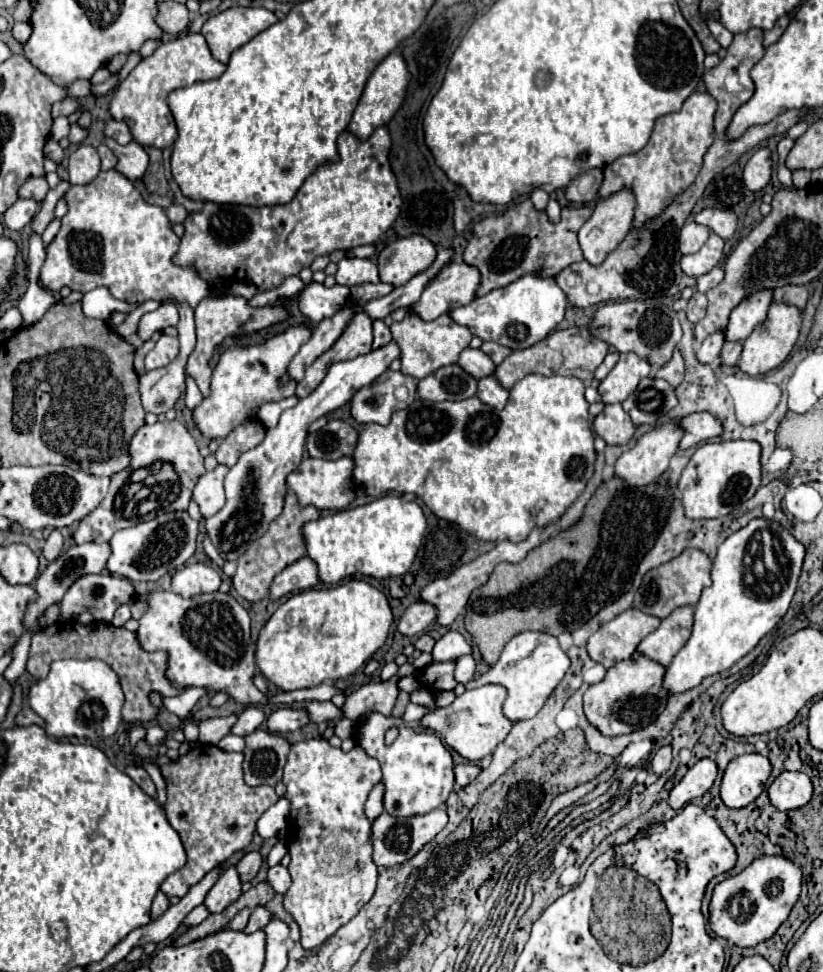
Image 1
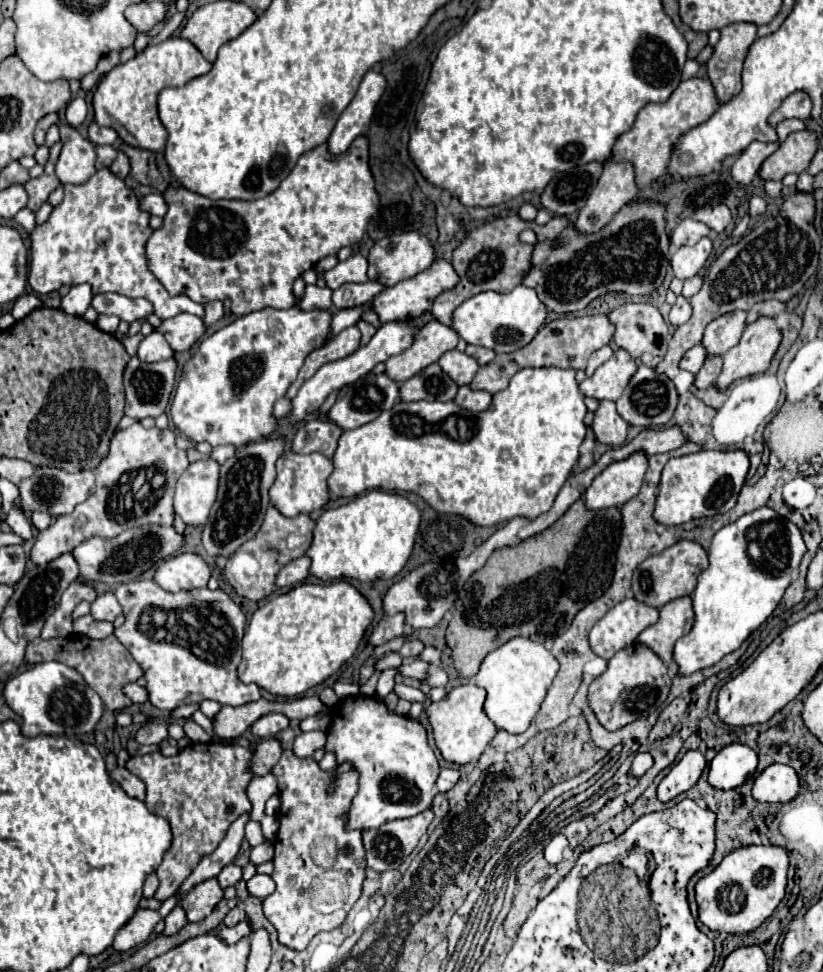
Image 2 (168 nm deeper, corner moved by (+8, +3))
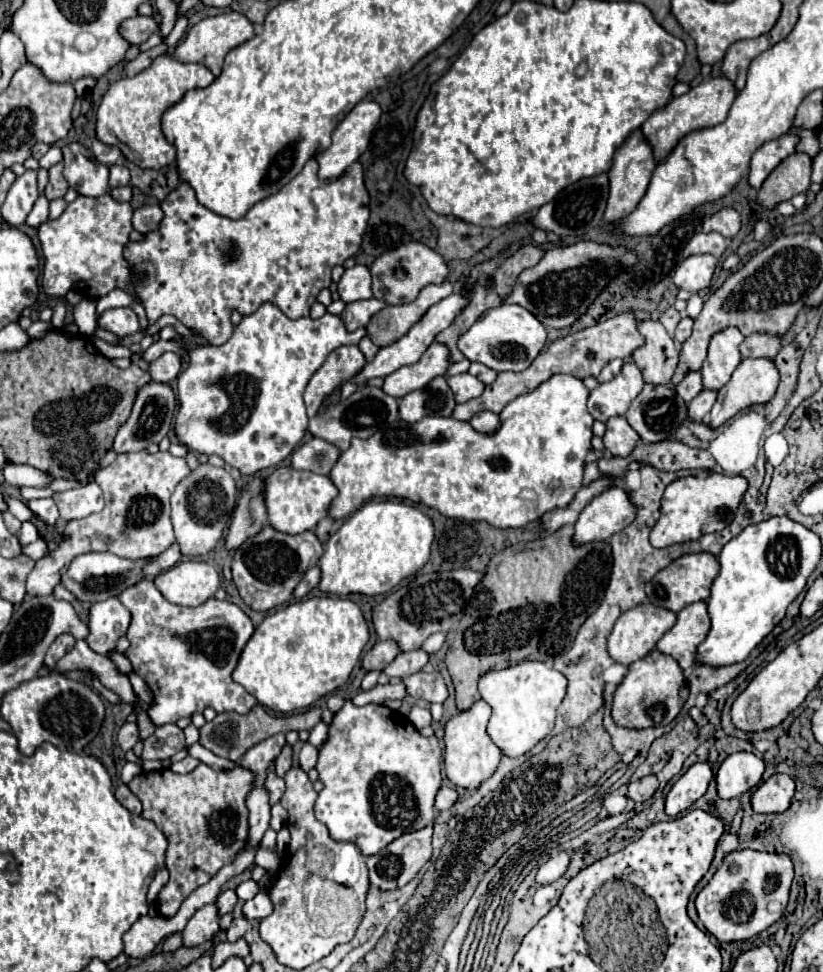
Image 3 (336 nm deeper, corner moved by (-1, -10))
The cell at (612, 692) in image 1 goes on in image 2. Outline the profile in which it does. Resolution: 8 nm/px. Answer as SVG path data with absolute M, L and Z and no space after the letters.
M638 642L638 646L632 646L630 650L624 648L608 660L606 672L588 688L588 704L606 730L618 730L638 718L646 718L662 706L670 692L670 684L672 678L668 676L666 664L650 648Z

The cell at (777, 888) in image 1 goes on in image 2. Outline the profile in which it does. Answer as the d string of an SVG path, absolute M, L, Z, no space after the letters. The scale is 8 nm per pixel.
M744 846L730 852L696 884L698 918L704 926L726 934L748 934L760 928L784 900L788 854L780 846Z

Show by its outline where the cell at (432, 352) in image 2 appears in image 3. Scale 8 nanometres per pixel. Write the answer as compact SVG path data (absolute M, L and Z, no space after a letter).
M435 341L427 347L427 351L423 353L423 357L417 363L401 367L393 371L391 375L387 375L381 389L391 397L401 399L411 391L423 389L431 379L443 375L449 365L451 365L449 351L445 349L445 345L437 345Z

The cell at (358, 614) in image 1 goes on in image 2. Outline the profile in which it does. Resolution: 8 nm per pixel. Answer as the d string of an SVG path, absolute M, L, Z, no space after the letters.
M348 582L298 584L258 608L242 640L238 678L254 682L276 696L296 696L324 682L352 658L374 620L368 600Z

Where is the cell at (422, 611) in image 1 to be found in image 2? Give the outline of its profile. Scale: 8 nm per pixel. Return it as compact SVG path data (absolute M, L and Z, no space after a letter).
M402 612L394 614L394 616L384 616L378 626L374 628L372 636L370 636L370 644L372 646L380 646L388 640L394 640L398 636L404 634L404 622L406 622L406 616Z

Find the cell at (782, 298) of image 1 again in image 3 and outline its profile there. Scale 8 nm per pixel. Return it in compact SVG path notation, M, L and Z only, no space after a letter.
M749 335L741 343L741 357L763 357L763 359L773 359L781 349L781 339L779 337L765 337L765 335Z

